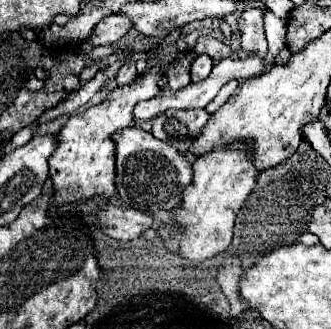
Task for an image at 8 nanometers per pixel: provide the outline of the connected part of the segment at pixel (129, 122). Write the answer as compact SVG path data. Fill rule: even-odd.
M185 49L179 51L179 55L167 63L167 65L153 65L145 75L139 75L133 83L125 87L115 87L107 99L95 107L89 107L85 111L73 113L71 119L65 123L65 127L59 133L59 147L49 157L49 173L53 179L53 195L55 203L73 203L73 201L85 201L93 195L113 195L115 193L115 143L113 143L113 131L133 127L135 117L133 109L139 101L157 97L163 89L159 87L159 81L165 77L169 89L185 87L189 79L189 67L195 59L195 53Z

